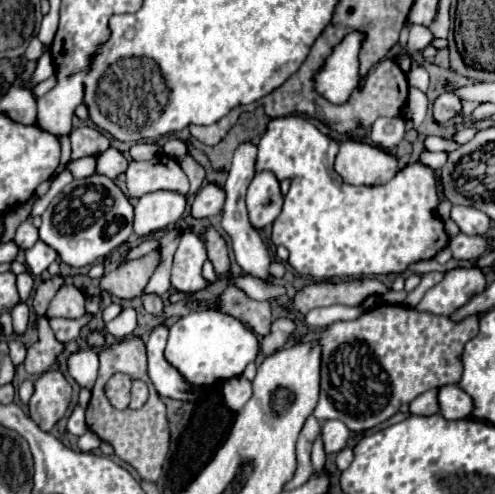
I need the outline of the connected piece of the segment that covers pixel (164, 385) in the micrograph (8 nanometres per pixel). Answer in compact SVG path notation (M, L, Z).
M158 325L152 329L148 341L146 341L146 353L148 353L148 375L162 397L172 397L180 401L194 401L200 391L194 387L188 387L184 379L180 379L180 373L164 359L164 349L167 343L169 328L166 325Z

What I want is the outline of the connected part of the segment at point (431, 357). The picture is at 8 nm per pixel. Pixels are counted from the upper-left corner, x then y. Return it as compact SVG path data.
M380 305L364 313L356 321L336 321L324 331L308 331L302 341L316 339L322 345L322 383L320 401L314 409L318 421L338 419L350 431L368 431L388 421L402 403L414 401L418 395L432 387L458 385L462 377L462 353L464 345L478 335L478 317L470 315L460 323L452 323L448 317L420 313L404 305Z

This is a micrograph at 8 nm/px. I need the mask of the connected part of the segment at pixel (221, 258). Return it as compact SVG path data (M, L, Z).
M208 229L204 233L204 245L206 245L206 251L208 251L208 259L214 263L216 273L226 273L230 269L230 259L228 259L226 243L218 235L218 231Z

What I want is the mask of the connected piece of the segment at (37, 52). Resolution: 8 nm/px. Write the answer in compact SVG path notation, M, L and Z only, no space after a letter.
M34 37L34 39L30 41L26 53L24 53L24 59L26 59L26 61L36 61L40 55L42 55L42 43L40 43L38 37Z

